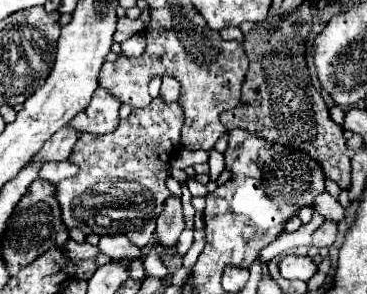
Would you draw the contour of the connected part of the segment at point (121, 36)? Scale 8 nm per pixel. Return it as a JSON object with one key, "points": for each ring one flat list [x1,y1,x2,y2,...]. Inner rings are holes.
{"points":[[119,18,117,20,117,32,115,32,115,42,123,42,123,40,127,40,129,36,133,36,133,34,137,34,139,32,139,20,127,20,125,24,123,24,123,18]]}

